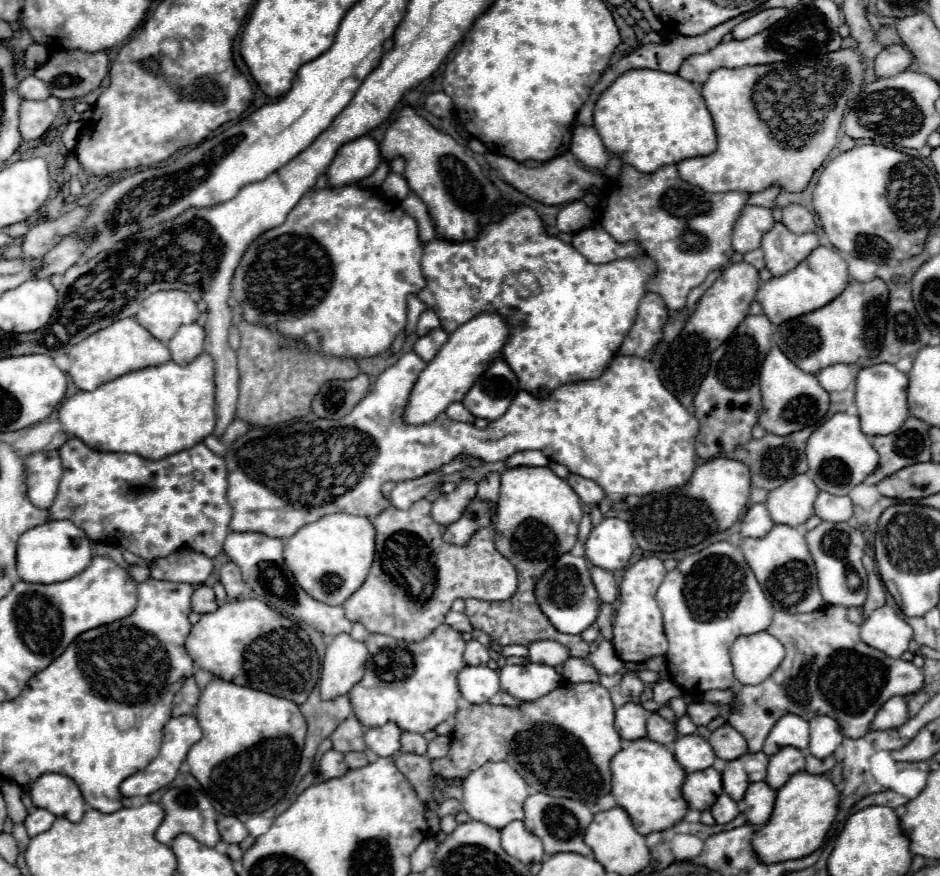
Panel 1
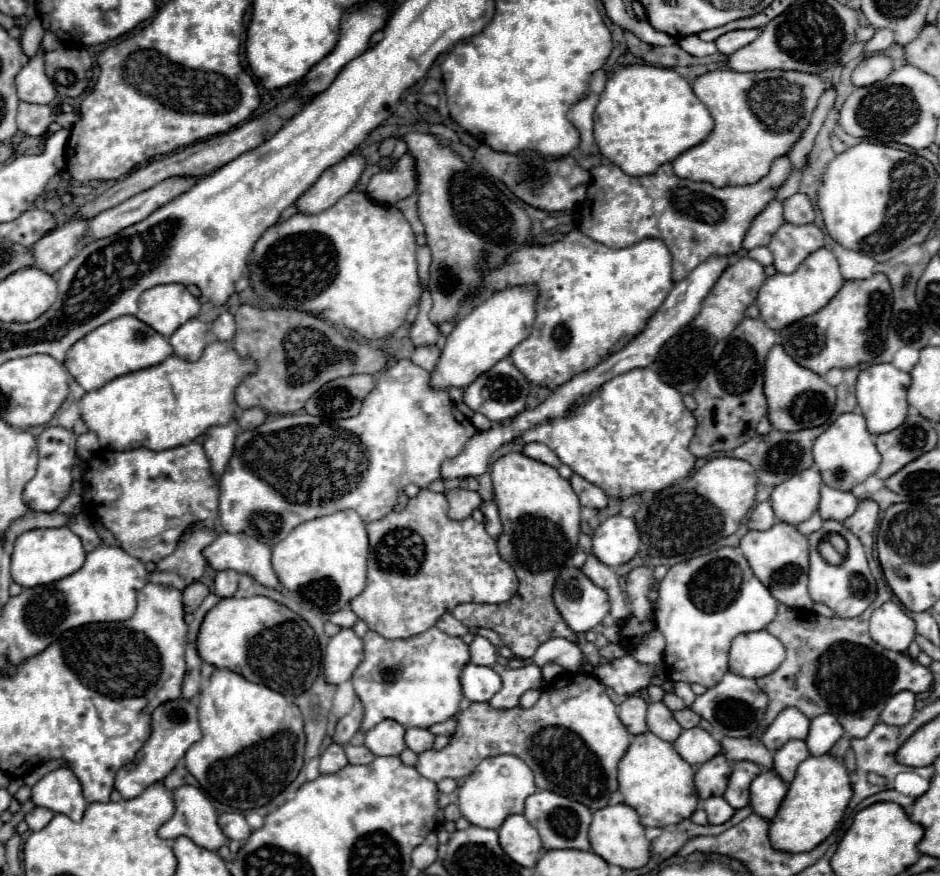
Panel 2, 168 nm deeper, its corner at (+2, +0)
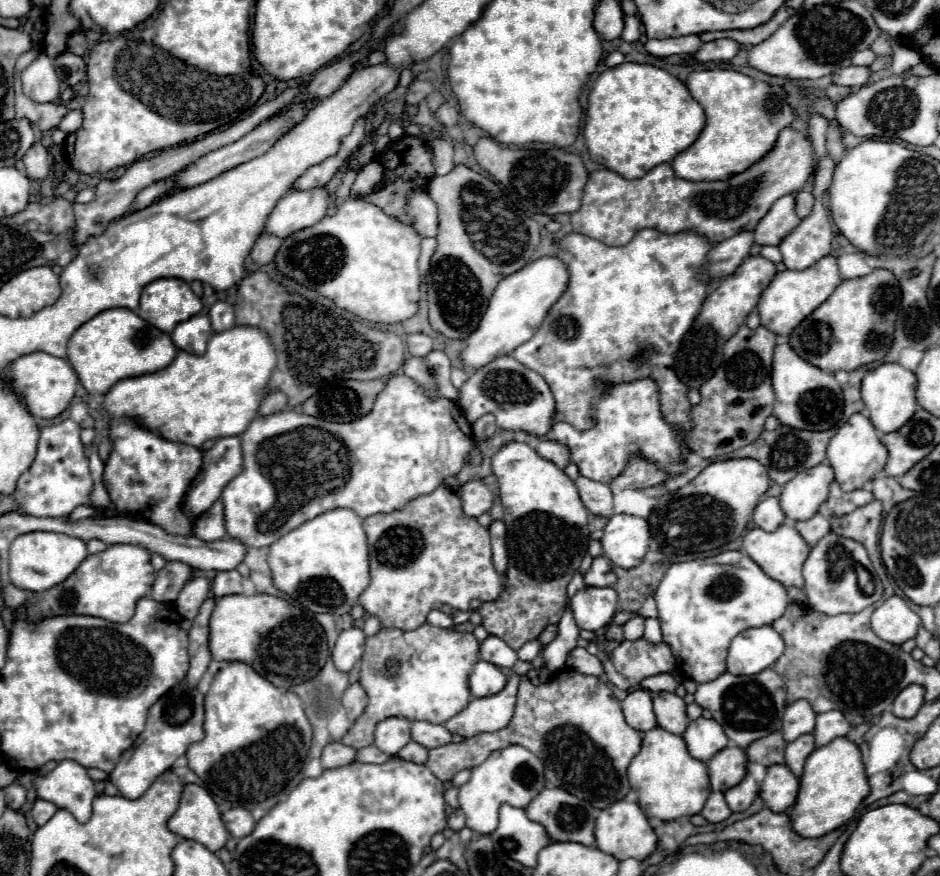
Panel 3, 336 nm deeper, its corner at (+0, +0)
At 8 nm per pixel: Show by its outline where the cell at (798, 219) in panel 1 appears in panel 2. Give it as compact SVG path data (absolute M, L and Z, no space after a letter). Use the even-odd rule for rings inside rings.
M794 194L784 200L784 220L790 224L810 224L814 222L814 208L806 194Z

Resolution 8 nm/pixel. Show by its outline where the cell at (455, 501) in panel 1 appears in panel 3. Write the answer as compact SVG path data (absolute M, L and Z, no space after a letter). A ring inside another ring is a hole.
M472 480L456 490L456 494L462 500L462 508L466 516L478 518L480 514L488 512L494 504L494 494L482 480Z

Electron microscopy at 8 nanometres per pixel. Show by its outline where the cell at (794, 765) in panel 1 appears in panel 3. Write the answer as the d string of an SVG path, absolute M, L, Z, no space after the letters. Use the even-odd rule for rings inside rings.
M804 734L800 738L796 738L794 742L788 742L786 746L786 766L796 774L802 776L802 768L806 758L810 756L810 752L814 750L814 736L812 734Z

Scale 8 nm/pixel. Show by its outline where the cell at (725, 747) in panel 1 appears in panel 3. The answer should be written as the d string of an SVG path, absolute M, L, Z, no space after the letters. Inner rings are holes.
M772 732L772 734L752 742L746 748L746 754L748 754L750 762L758 762L762 766L772 766L772 764L784 762L784 748L786 748L786 740L782 738L782 734Z

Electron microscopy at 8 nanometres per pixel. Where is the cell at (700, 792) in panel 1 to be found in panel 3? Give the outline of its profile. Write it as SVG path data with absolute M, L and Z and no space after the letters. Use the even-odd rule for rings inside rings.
M726 746L708 762L710 784L712 784L712 790L716 792L724 792L740 784L746 772L748 772L748 758L746 758L746 752L738 746L734 748Z

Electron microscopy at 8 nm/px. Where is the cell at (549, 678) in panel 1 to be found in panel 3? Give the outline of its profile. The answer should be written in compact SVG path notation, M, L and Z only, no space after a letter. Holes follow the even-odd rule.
M516 674L510 676L502 692L486 698L474 698L466 710L450 718L444 726L452 734L460 734L464 738L470 738L482 732L496 732L504 728L514 714L518 684L520 684L520 676Z

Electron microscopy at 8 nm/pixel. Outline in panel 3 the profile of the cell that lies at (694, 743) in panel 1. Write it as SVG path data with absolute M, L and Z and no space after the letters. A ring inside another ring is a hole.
M702 716L690 722L682 738L688 744L688 752L702 762L708 762L716 752L720 752L728 744L724 728L720 728L716 720Z

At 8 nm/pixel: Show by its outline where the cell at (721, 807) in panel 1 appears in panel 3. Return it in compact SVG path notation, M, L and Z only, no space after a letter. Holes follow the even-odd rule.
M710 792L708 802L706 802L706 806L702 808L700 814L702 814L708 822L722 822L722 820L726 820L732 812L730 812L730 808L728 808L722 792Z

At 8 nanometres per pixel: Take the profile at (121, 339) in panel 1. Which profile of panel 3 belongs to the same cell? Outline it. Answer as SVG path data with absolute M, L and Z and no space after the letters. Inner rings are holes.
M110 308L96 314L92 320L82 324L68 342L68 360L82 386L88 394L98 396L104 396L118 380L166 368L174 360L176 352L178 348L172 344L170 334L160 332L128 308Z

